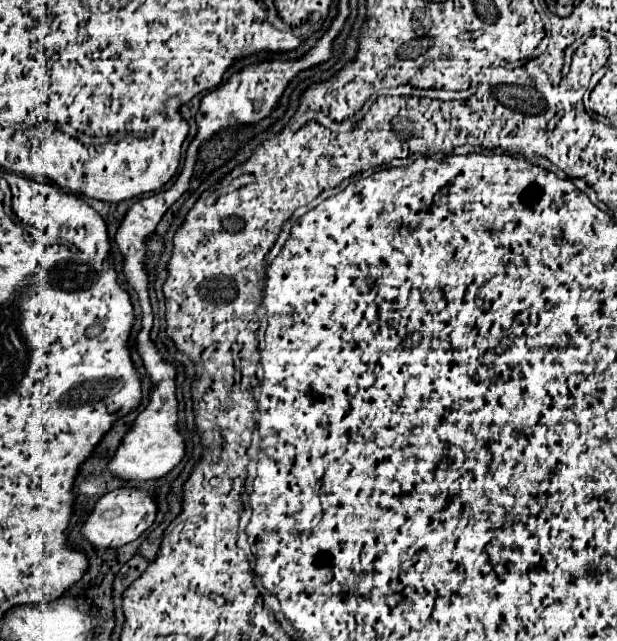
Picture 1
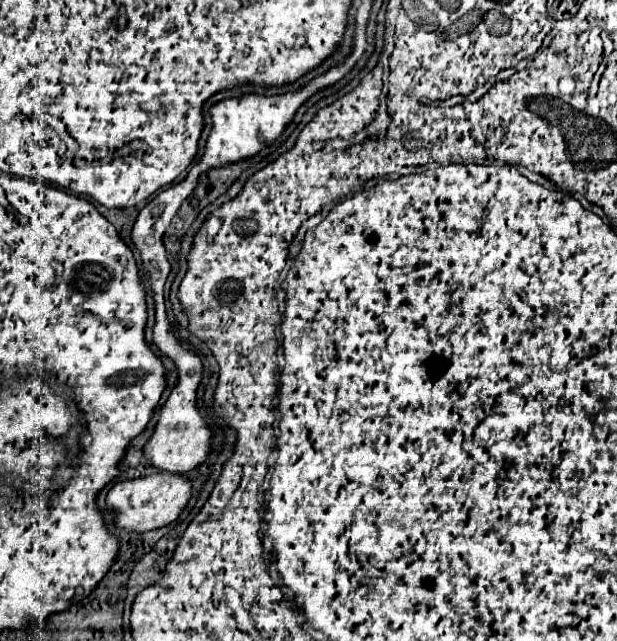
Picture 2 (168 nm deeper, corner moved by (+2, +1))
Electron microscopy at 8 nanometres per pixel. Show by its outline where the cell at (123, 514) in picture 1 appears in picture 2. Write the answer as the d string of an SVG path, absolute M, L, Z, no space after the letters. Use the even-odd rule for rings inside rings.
M154 473L150 477L142 479L132 479L132 481L118 481L108 497L106 503L116 511L116 527L118 529L128 529L136 533L152 531L170 525L172 521L178 519L182 509L188 505L192 497L192 483L184 475L178 473Z

